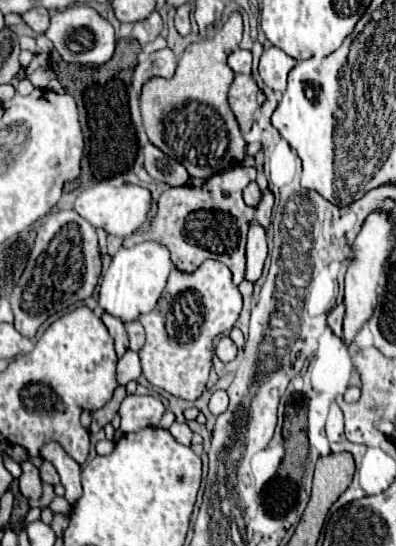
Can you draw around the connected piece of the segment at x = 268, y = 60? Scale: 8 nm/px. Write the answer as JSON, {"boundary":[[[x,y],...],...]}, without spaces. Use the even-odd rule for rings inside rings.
{"boundary":[[[269,47],[259,59],[259,75],[273,91],[285,91],[287,75],[295,65],[297,61],[293,57],[289,57],[277,47]]]}

